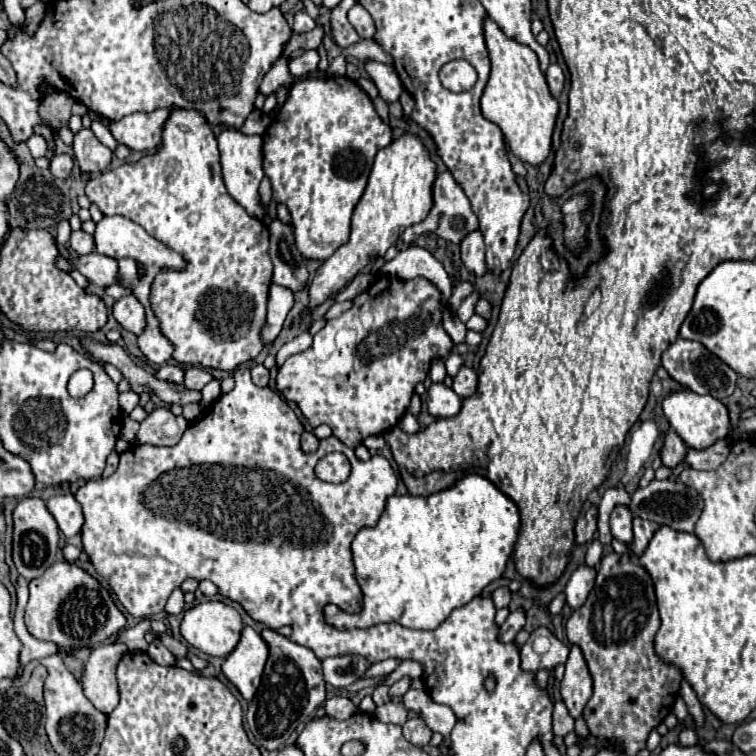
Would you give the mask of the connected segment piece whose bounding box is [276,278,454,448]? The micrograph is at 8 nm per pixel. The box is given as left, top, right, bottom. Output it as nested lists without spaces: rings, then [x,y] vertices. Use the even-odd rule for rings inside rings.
[[[382,278],[370,290],[356,296],[354,306],[326,326],[314,336],[312,348],[290,356],[276,376],[276,390],[284,400],[298,404],[300,412],[312,428],[328,424],[334,436],[350,448],[358,448],[364,438],[384,434],[394,428],[404,412],[408,410],[414,386],[424,382],[428,368],[434,360],[444,358],[452,352],[452,338],[442,326],[440,314],[440,292],[426,278],[398,280]]]

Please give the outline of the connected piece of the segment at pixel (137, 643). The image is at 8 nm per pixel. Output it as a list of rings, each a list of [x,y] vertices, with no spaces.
[[[140,620],[138,626],[120,632],[118,640],[122,640],[128,646],[130,652],[146,652],[148,642],[144,640],[144,634],[146,634],[148,628],[150,628],[150,620]]]

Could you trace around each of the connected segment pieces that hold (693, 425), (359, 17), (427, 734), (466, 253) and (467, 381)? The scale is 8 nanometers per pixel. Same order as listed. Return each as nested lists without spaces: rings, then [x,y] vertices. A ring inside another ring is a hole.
[[[688,388],[682,390],[674,390],[670,392],[664,402],[662,402],[662,410],[666,420],[670,422],[672,430],[686,442],[686,446],[696,448],[696,450],[704,450],[708,446],[712,446],[712,442],[722,440],[728,436],[730,430],[730,416],[728,416],[728,408],[716,400],[714,396],[700,396]]]
[[[354,4],[348,12],[348,20],[350,24],[354,26],[354,30],[360,34],[360,38],[364,40],[374,40],[374,34],[376,34],[376,26],[372,22],[372,16],[360,6],[360,4]]]
[[[410,718],[402,728],[404,728],[404,738],[418,748],[426,746],[432,738],[432,730],[428,730],[422,718]]]
[[[480,230],[468,234],[468,238],[464,238],[460,246],[462,246],[462,262],[468,268],[468,272],[474,276],[484,276],[488,268],[484,262],[484,238]]]
[[[462,366],[460,372],[454,376],[454,384],[452,384],[452,390],[460,396],[460,398],[468,398],[476,392],[476,386],[478,386],[478,376],[472,368],[466,368]]]

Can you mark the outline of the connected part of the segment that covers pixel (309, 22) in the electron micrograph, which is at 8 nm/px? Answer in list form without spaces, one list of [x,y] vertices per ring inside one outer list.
[[[298,10],[294,14],[294,24],[292,24],[292,32],[294,34],[304,34],[304,32],[310,32],[314,30],[316,22],[306,14],[306,10]]]

